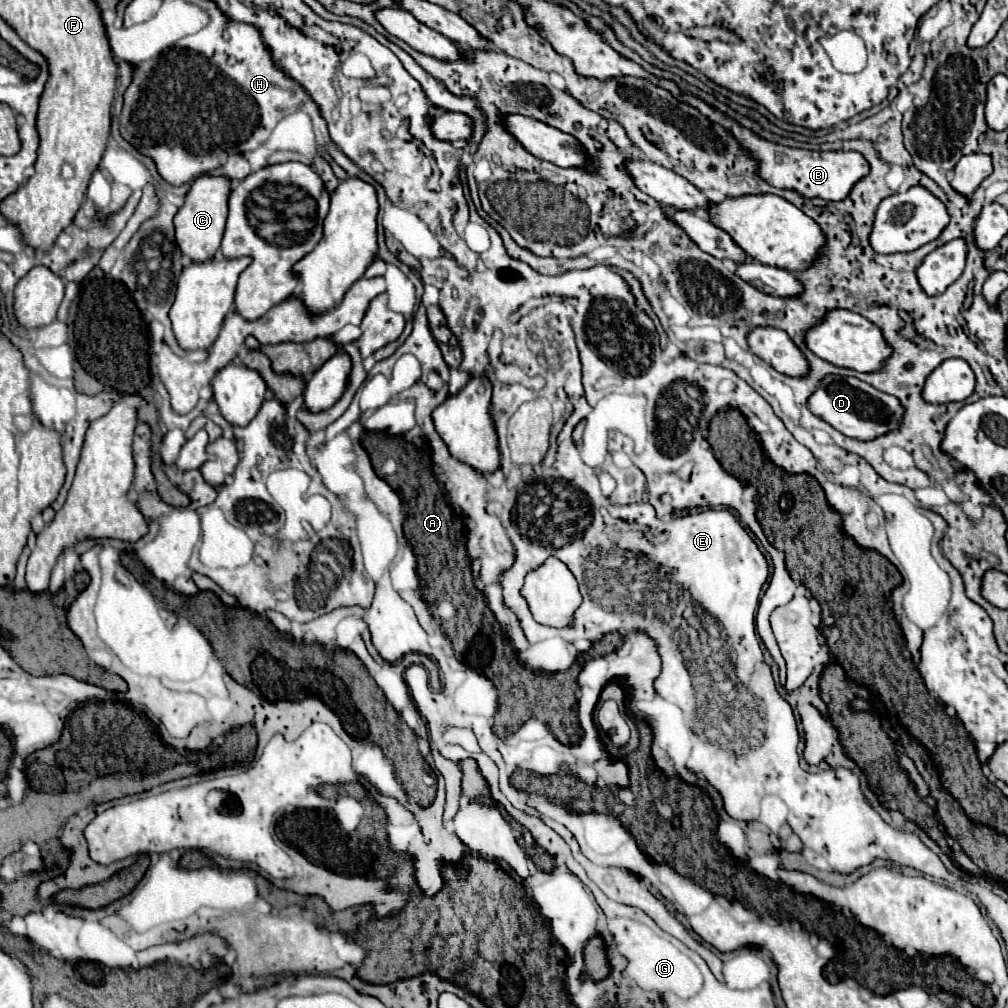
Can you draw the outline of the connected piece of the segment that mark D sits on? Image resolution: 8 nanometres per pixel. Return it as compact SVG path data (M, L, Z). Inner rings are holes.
M827 375L825 379L821 379L813 395L807 399L807 407L813 415L827 421L837 431L859 441L875 439L899 427L903 415L903 407L893 395L877 391L873 385L859 381L857 377L841 377L841 375Z

